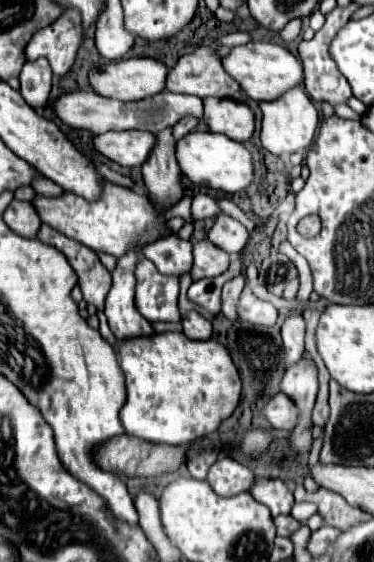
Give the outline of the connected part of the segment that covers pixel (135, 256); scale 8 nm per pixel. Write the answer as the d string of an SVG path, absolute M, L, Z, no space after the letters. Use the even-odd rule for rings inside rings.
M130 251L118 259L112 271L112 289L106 299L106 317L116 341L148 337L154 333L152 325L138 313L134 305L134 267L140 259L140 251Z

